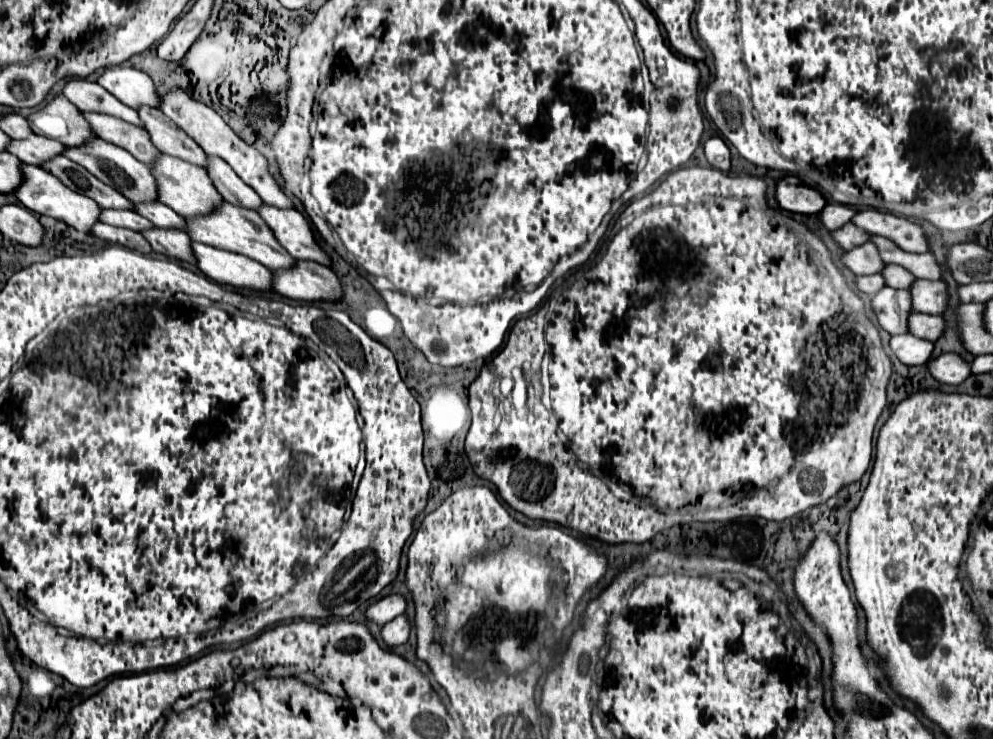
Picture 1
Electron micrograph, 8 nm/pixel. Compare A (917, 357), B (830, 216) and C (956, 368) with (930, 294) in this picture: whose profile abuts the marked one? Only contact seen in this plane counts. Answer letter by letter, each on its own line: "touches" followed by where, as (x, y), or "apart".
A: apart
B: apart
C: apart

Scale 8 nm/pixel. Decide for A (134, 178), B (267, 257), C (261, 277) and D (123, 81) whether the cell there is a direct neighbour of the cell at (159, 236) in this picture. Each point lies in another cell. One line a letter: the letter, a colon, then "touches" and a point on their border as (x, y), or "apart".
A: apart
B: touches (189, 236)
C: touches (194, 253)
D: apart

